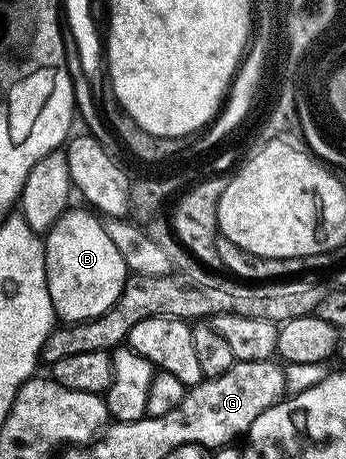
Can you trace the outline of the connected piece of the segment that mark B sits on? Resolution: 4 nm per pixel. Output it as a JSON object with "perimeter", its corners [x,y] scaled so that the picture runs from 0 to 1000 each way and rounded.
{"perimeter":[[[202,451],[124,519],[145,660],[156,660],[165,693],[202,708],[318,678],[376,601],[364,564],[353,564],[353,547],[341,547],[341,529],[318,521],[309,488],[263,453],[240,453]]]}

